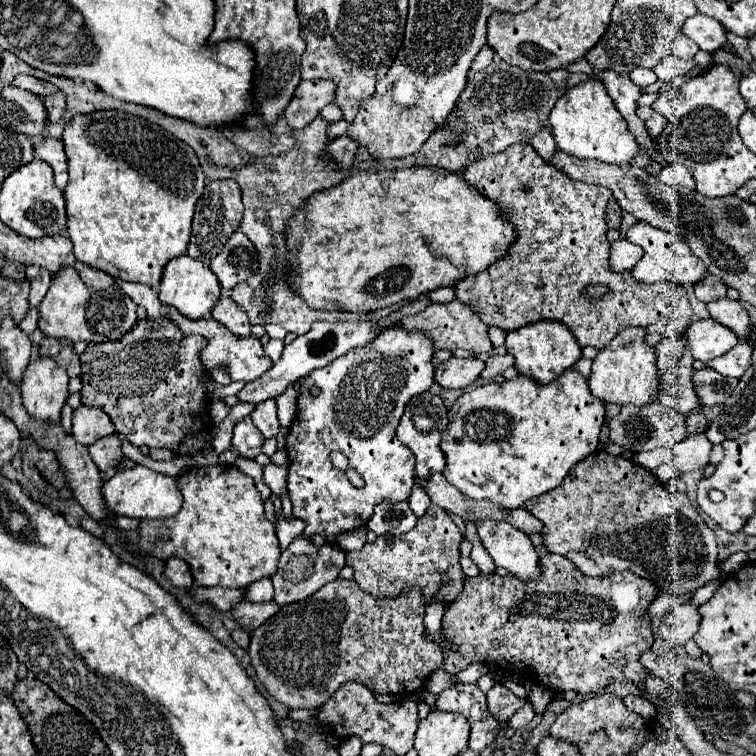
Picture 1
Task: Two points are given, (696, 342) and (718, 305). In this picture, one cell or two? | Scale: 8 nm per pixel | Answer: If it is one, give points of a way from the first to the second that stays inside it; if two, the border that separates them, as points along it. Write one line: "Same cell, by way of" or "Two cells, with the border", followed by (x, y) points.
Two cells, with the border (711, 317), (713, 318), (713, 320), (716, 320), (719, 324), (723, 324), (723, 326), (729, 328), (730, 331), (733, 331), (738, 336), (740, 343)

